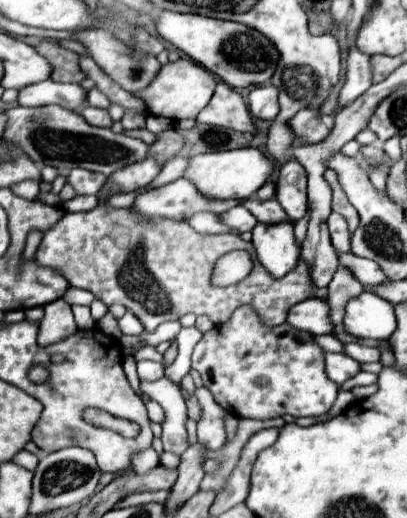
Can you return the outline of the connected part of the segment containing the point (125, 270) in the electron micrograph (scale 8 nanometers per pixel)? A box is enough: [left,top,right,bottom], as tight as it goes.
[36,202,316,332]

